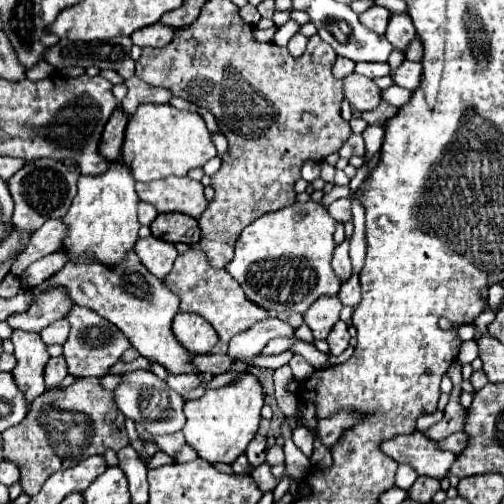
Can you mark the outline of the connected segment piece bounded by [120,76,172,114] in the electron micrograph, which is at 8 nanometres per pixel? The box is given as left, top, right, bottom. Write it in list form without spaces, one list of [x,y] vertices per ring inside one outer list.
[[[138,76],[130,78],[124,82],[128,88],[126,98],[120,102],[120,108],[126,114],[134,114],[134,110],[138,108],[138,104],[166,104],[170,100],[170,92],[162,90],[162,88],[154,88],[154,86],[146,86],[146,82],[142,82]]]

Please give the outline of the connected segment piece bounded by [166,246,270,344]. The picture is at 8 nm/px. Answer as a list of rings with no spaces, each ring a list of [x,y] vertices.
[[[192,246],[186,254],[176,258],[174,270],[170,274],[170,278],[166,278],[166,286],[170,290],[174,290],[174,294],[180,296],[180,310],[182,312],[194,312],[202,318],[206,318],[212,328],[218,332],[218,338],[222,342],[230,342],[230,338],[246,328],[250,328],[254,322],[270,316],[270,312],[266,310],[258,310],[258,306],[254,306],[252,302],[246,302],[246,296],[242,294],[242,288],[238,286],[238,282],[234,282],[234,278],[230,278],[230,274],[222,268],[216,270],[206,262],[206,256]]]

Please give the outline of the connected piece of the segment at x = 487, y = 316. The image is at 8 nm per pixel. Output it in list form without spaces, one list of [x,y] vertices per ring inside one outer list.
[[[486,308],[476,320],[474,320],[474,326],[476,326],[476,334],[474,334],[474,340],[478,342],[478,338],[484,334],[484,330],[486,330],[486,326],[490,324],[494,320],[494,310],[490,310],[490,308]]]

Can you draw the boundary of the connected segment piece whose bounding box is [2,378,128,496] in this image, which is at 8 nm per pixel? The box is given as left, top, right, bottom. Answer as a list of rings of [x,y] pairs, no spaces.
[[[82,378],[64,390],[44,392],[34,400],[32,410],[26,418],[6,430],[4,438],[4,460],[20,468],[20,484],[24,494],[34,496],[40,492],[44,482],[58,470],[76,466],[94,454],[104,450],[120,450],[128,444],[124,430],[124,414],[114,406],[114,394],[100,386],[98,378]]]

